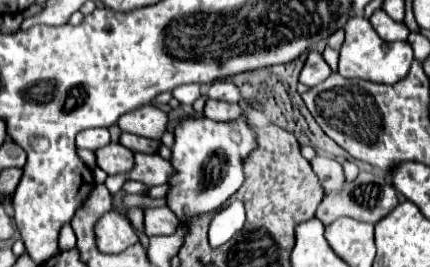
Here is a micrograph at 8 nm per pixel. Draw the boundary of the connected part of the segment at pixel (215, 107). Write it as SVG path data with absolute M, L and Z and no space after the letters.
M208 98L206 106L204 106L204 114L212 120L232 120L234 116L238 116L238 112L240 112L238 104L230 104L224 100Z

